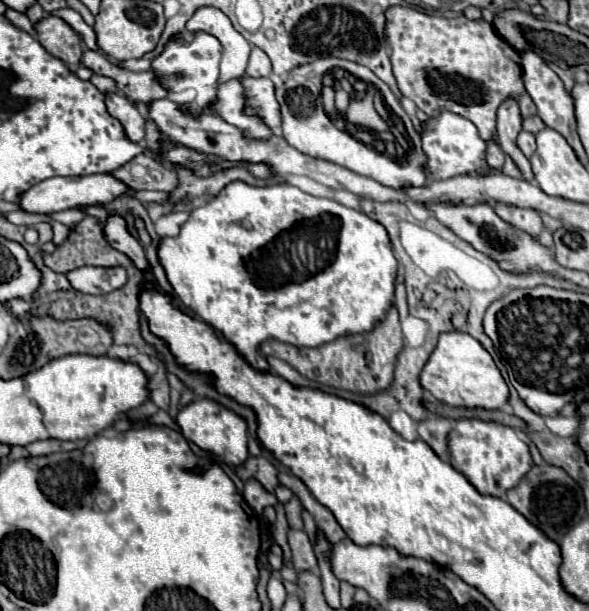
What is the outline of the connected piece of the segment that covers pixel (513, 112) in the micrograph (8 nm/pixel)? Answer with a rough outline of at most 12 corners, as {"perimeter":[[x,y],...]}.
{"perimeter":[[507,99],[499,107],[497,133],[503,153],[525,181],[533,181],[529,159],[517,147],[521,113]]}

